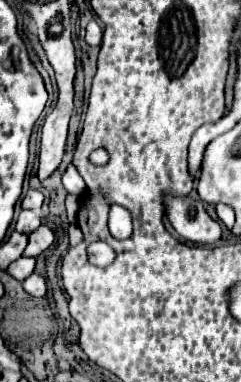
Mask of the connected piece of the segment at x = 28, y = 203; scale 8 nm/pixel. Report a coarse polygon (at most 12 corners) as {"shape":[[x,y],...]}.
{"shape":[[28,191],[22,199],[22,209],[38,211],[42,207],[42,193]]}

